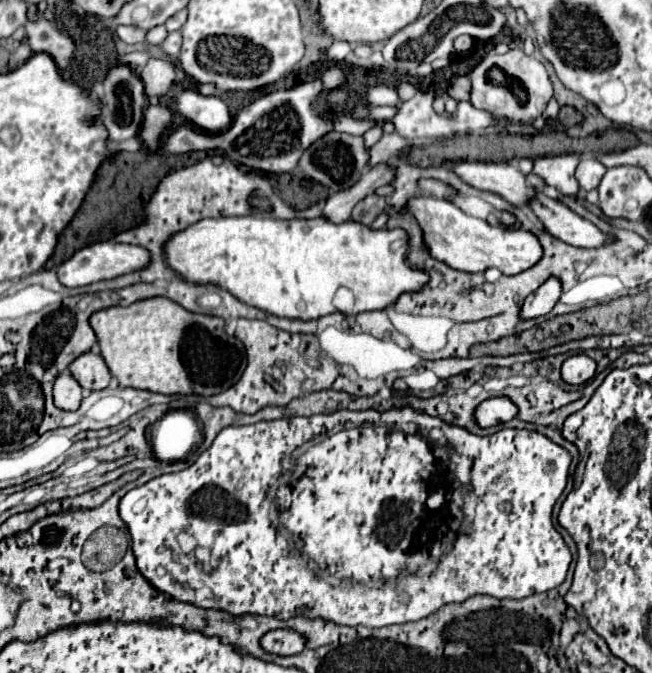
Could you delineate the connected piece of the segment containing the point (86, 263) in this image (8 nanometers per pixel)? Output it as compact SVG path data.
M97 242L97 244L91 244L87 248L81 248L67 262L63 262L59 266L57 276L59 276L59 282L69 286L69 288L71 286L87 286L93 282L101 282L101 280L129 274L131 270L143 270L143 266L149 266L149 262L151 262L151 254L147 254L147 250L143 250L141 246Z

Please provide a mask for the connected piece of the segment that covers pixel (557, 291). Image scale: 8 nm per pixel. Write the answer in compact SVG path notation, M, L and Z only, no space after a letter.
M547 278L539 290L527 296L523 308L521 308L521 318L539 318L551 312L551 308L559 302L561 298L561 280L559 278Z

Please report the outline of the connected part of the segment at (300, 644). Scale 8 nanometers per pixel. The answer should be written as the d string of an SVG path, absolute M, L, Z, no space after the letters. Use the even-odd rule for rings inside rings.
M271 630L259 640L259 644L265 652L291 656L305 648L305 638L299 636L295 630Z

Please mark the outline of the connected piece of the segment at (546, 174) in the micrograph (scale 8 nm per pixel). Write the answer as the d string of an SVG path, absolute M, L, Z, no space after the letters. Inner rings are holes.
M559 154L559 156L541 156L533 160L533 172L541 176L547 186L557 188L565 196L575 196L579 184L575 180L575 168L579 164L579 154Z

